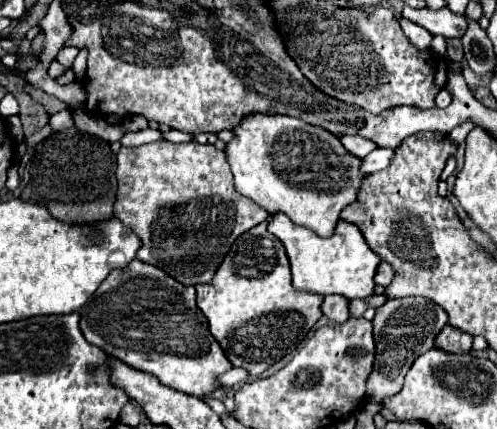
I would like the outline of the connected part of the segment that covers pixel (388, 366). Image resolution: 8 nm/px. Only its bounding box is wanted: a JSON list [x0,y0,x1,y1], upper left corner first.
[366,297,448,403]

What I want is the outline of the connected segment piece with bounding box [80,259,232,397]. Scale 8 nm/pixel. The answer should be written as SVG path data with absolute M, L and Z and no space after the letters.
M140 259L130 261L124 269L114 269L98 287L94 297L80 309L80 327L88 343L102 347L108 355L122 359L126 365L152 373L164 385L194 395L208 397L216 389L222 389L220 377L232 369L230 361L222 353L222 347L208 331L208 321L196 305L196 289L186 287L166 275L162 269L142 263Z

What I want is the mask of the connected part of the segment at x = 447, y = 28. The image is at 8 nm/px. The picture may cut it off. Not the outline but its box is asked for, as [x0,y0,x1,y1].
[402,7,466,37]

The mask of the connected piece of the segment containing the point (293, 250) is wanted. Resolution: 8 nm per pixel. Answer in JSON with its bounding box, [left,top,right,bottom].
[268,213,380,299]

